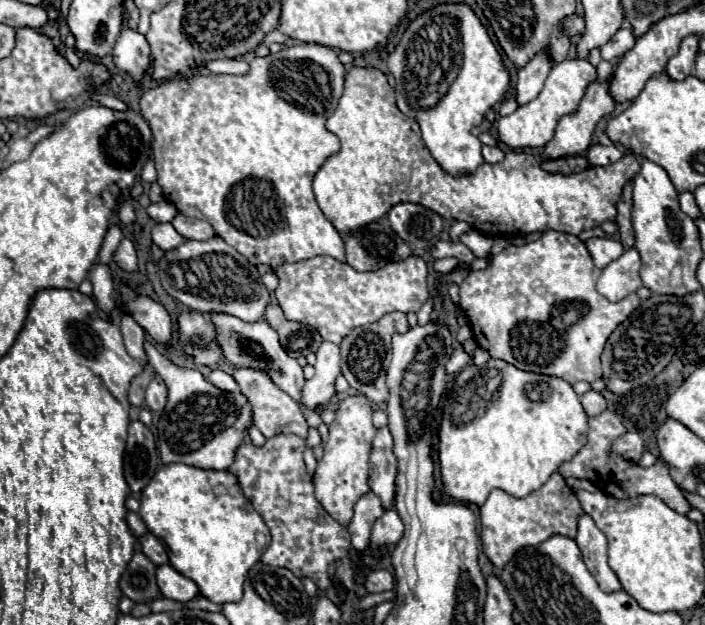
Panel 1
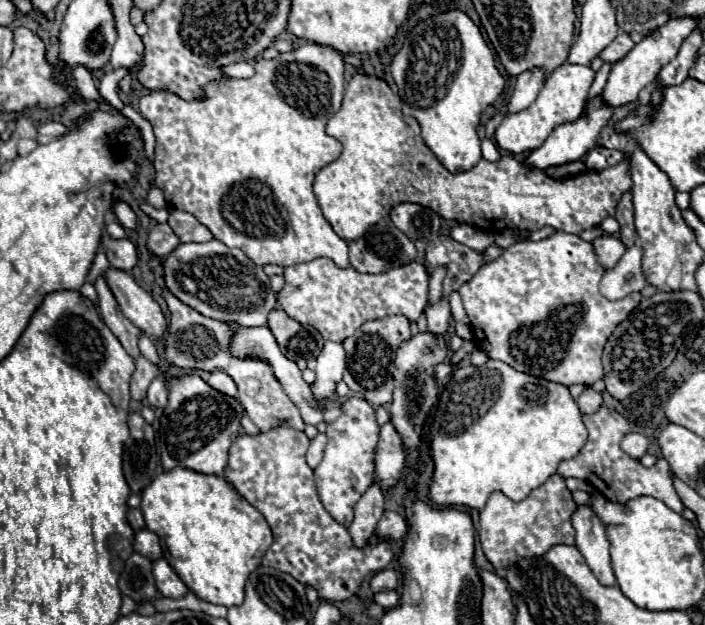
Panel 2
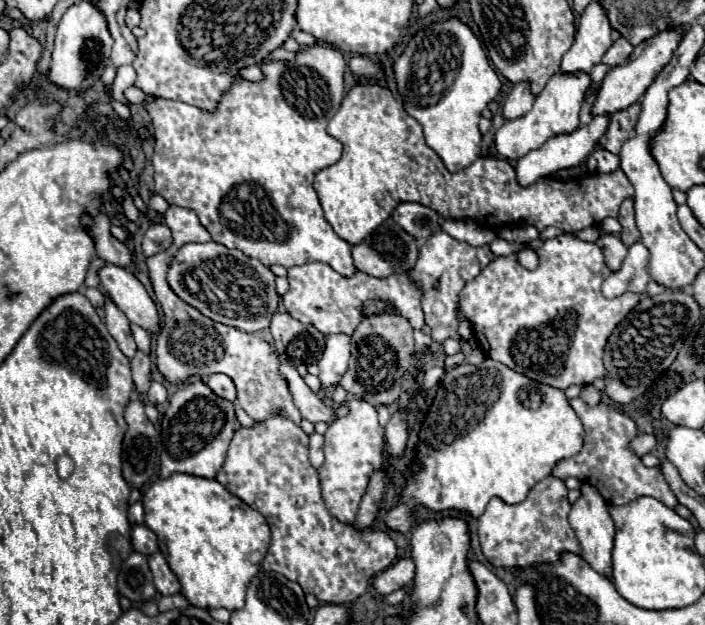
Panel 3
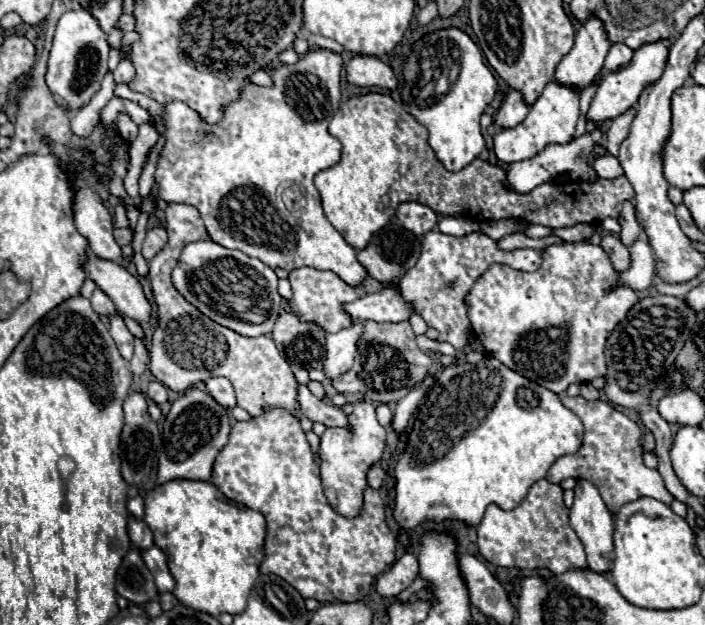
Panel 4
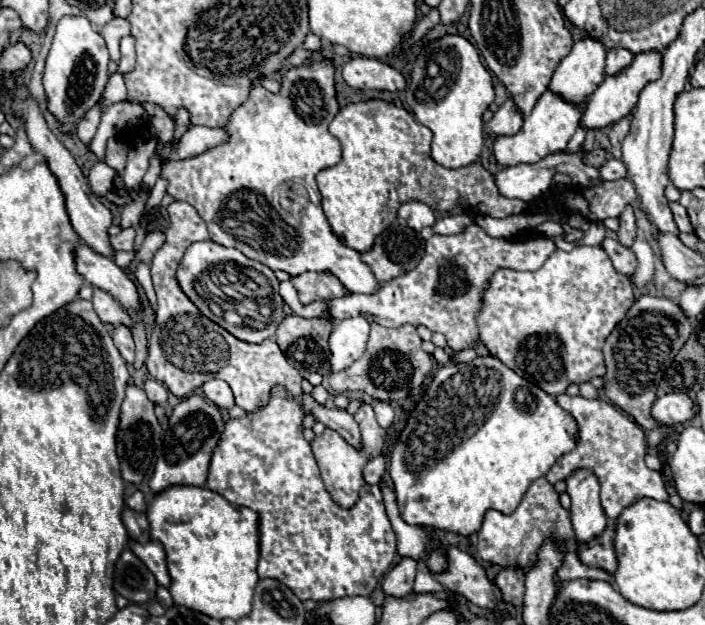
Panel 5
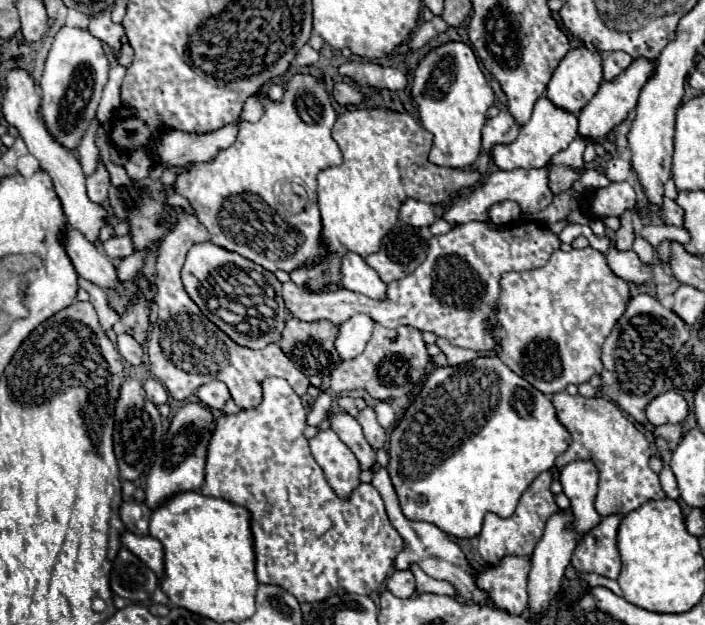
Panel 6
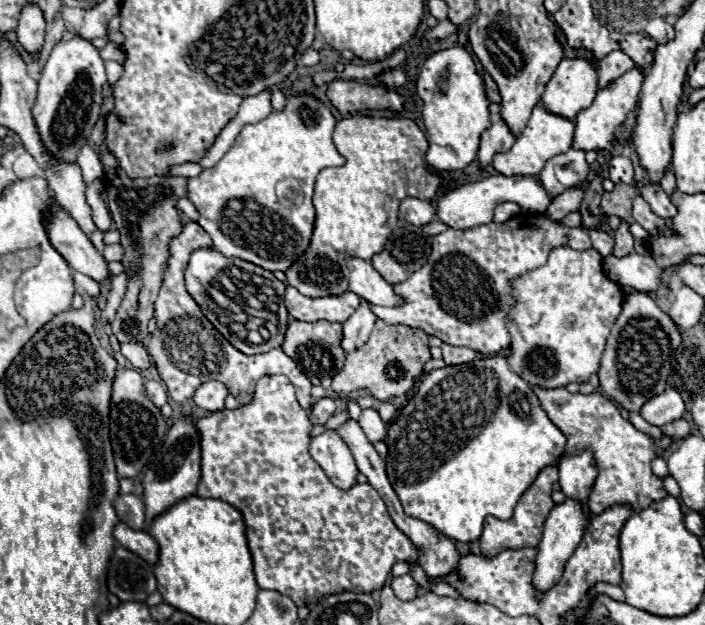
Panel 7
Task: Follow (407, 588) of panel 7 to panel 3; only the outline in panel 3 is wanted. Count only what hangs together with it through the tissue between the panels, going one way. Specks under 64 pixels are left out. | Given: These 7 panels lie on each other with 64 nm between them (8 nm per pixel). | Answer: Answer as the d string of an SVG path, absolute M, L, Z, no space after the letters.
M404 556L396 564L392 564L388 570L380 572L380 576L374 578L374 588L376 588L378 594L388 596L388 594L396 592L398 588L410 586L412 580L414 580L414 574L416 574L414 560Z

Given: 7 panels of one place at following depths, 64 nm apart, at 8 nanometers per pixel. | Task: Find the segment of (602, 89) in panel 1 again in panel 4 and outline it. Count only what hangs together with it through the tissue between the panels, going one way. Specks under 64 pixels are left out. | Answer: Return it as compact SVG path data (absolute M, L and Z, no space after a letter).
M594 130L592 134L584 134L580 138L574 138L566 146L552 144L552 146L544 148L544 152L540 152L540 156L534 156L532 160L522 160L522 162L510 164L506 170L506 182L504 182L506 188L516 194L530 194L536 186L552 182L558 174L572 174L572 180L594 182L598 176L596 176L594 168L588 164L588 156L592 154L592 148L600 140L600 136L602 136L602 132Z

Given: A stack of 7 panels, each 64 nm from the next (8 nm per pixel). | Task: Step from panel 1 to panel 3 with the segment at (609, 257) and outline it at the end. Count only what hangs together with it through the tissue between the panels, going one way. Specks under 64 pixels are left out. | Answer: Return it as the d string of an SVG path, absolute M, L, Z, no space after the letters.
M602 234L602 236L596 240L596 244L602 248L608 268L616 272L616 270L622 266L624 258L626 258L626 254L628 254L628 248L626 248L626 246L622 244L622 240L620 240L618 236L614 236L614 234Z

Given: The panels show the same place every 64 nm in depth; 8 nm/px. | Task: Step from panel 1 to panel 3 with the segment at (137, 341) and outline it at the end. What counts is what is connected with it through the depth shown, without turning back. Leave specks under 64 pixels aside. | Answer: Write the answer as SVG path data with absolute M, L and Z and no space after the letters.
M106 298L106 326L108 332L112 334L112 338L118 342L122 354L126 358L132 358L136 352L136 342L132 340L132 332L130 332L130 322L128 318L116 308L116 304L112 304L112 300Z

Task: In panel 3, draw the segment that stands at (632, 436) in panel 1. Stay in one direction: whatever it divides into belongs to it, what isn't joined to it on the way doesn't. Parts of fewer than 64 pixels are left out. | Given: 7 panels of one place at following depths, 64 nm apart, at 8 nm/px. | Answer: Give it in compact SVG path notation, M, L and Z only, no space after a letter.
M640 434L640 436L636 436L636 440L632 440L632 450L634 450L638 456L648 454L654 446L656 446L654 434Z

